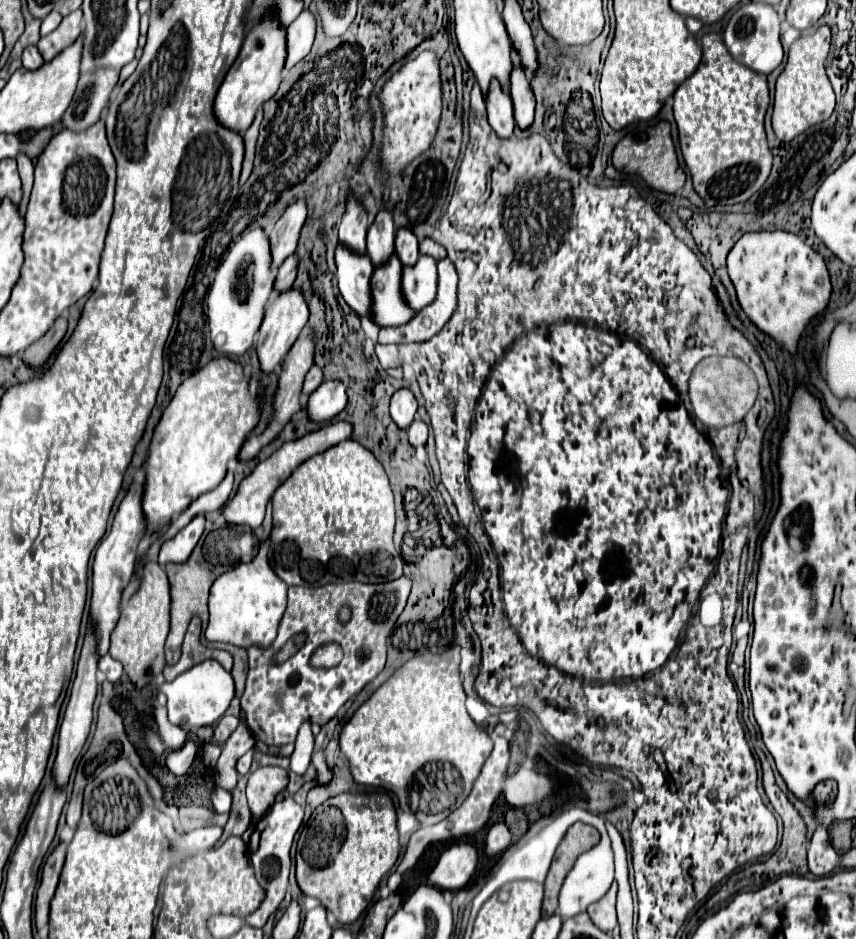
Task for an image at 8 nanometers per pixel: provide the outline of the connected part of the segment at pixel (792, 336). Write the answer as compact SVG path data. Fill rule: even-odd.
M749 232L741 236L727 256L727 270L745 314L789 352L795 352L807 322L825 310L831 296L825 260L789 232Z

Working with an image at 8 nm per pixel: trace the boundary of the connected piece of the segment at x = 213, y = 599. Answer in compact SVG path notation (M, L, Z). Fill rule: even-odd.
M269 538L259 546L257 556L249 564L237 564L213 582L211 594L209 594L209 626L205 630L205 638L209 642L229 642L235 646L249 648L253 644L269 646L275 640L277 624L279 624L279 620L285 612L285 606L287 606L287 586L273 572L267 552L269 552Z

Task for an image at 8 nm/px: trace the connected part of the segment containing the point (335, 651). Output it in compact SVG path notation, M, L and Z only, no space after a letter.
M323 644L313 652L309 662L313 664L313 668L333 668L341 662L341 658L343 658L343 648L339 644Z

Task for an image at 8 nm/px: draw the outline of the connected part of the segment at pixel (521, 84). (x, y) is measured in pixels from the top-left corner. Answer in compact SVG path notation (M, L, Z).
M513 54L513 72L511 72L511 98L515 104L515 122L521 130L531 126L533 110L535 110L535 96L529 86L529 78L525 68L521 66L517 54Z

